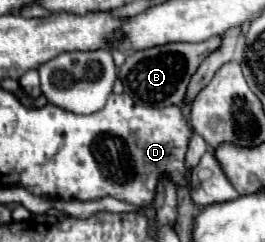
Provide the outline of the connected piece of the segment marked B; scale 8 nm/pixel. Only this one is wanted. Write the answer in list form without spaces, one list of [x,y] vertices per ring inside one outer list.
[[[212,36],[210,40],[198,44],[176,42],[176,44],[164,44],[164,46],[132,52],[126,58],[126,62],[120,66],[120,80],[124,84],[124,92],[132,96],[136,104],[144,104],[144,106],[164,108],[168,104],[182,104],[192,74],[198,70],[198,66],[206,56],[210,56],[216,48],[220,48],[220,40],[222,36]]]

